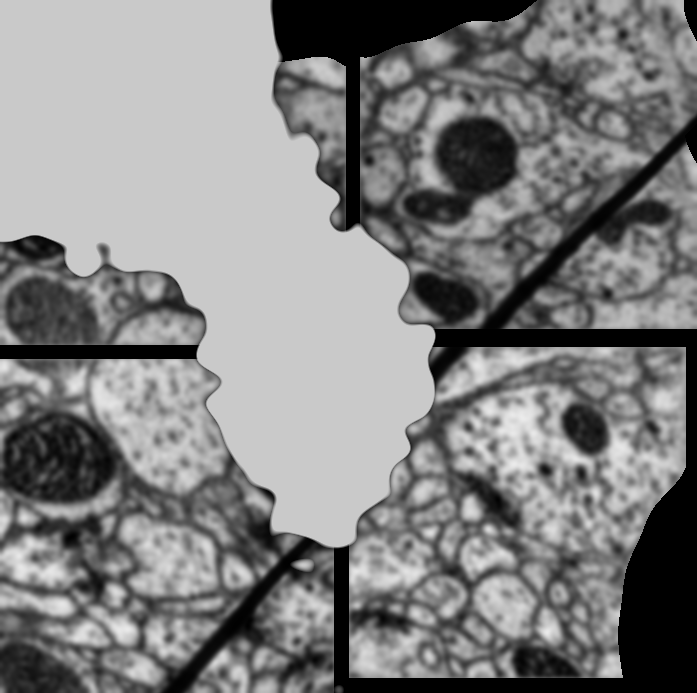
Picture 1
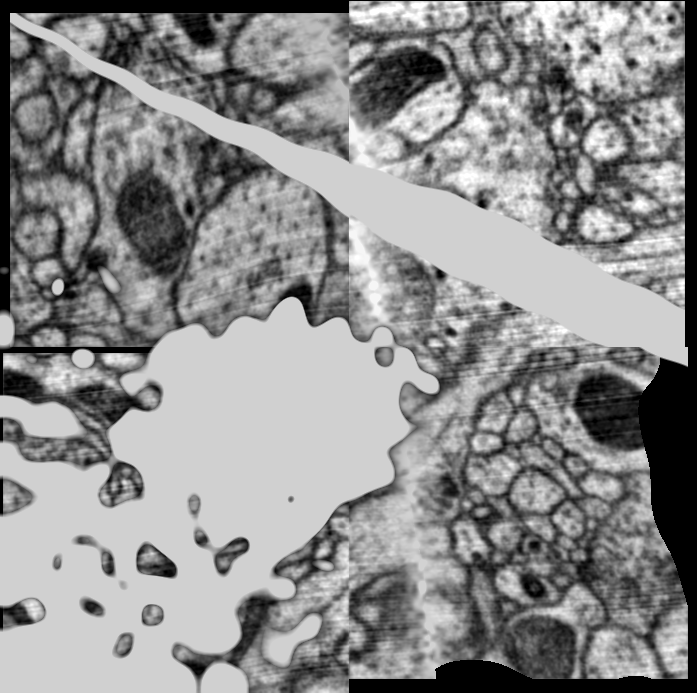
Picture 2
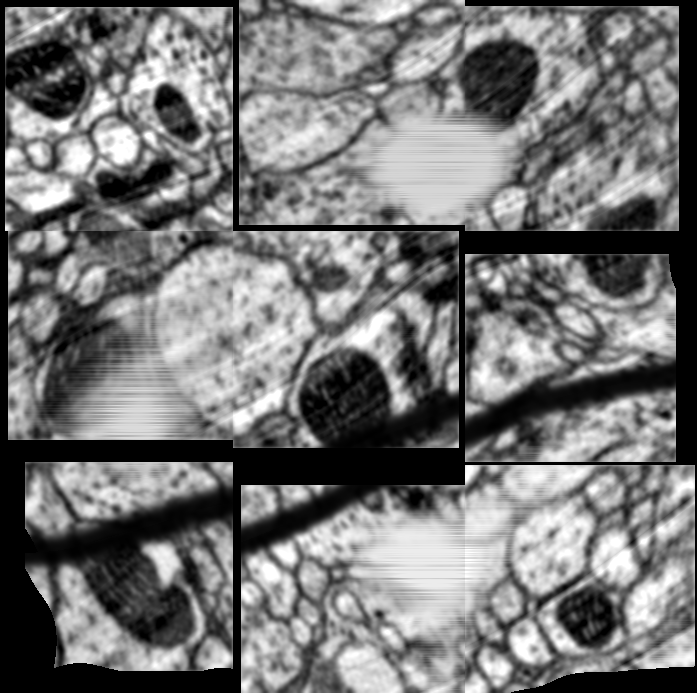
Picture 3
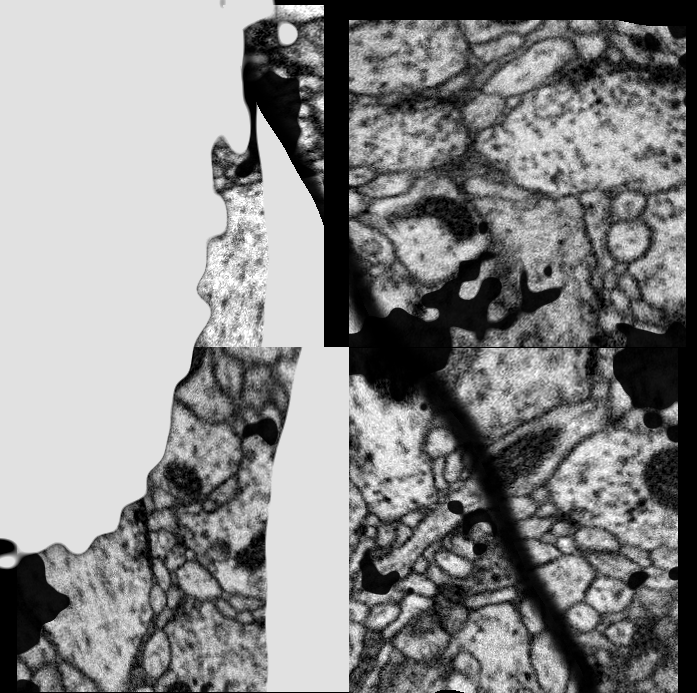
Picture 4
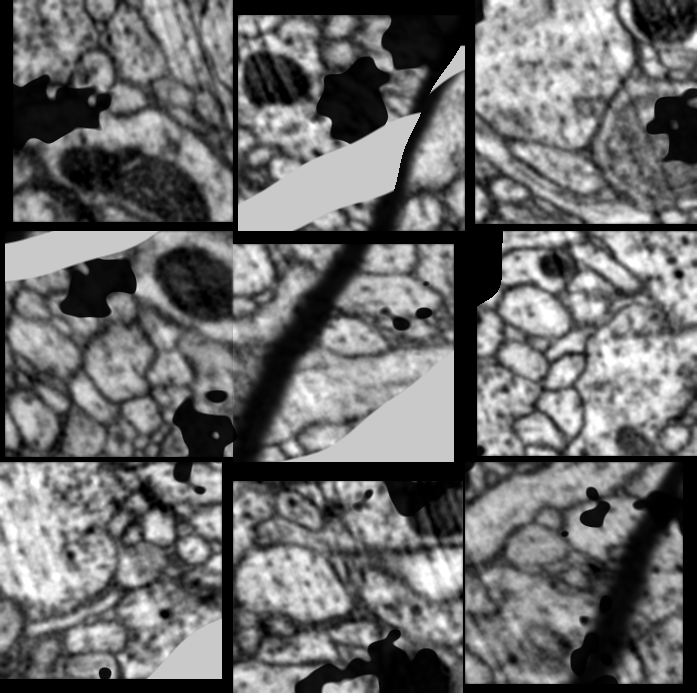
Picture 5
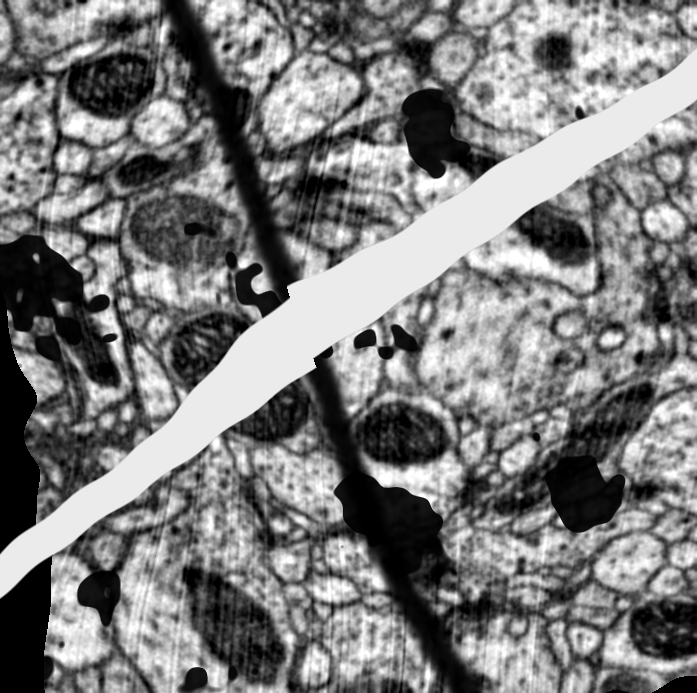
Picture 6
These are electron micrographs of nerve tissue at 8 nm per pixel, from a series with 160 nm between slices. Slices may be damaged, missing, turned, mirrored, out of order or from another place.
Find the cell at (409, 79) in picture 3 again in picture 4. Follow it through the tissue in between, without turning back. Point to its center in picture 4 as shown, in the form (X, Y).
(536, 66)

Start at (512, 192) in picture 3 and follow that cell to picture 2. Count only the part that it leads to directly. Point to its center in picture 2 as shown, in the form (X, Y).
(605, 142)

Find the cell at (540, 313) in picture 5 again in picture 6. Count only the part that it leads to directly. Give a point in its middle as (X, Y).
(162, 125)

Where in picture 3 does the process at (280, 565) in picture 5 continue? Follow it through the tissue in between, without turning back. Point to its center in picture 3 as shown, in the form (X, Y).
(280, 133)

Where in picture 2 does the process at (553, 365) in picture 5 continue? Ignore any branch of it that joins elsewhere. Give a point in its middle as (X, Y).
(76, 145)

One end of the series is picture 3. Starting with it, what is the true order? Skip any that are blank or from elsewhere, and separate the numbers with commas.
3, 1, 6, 4, 2, 5

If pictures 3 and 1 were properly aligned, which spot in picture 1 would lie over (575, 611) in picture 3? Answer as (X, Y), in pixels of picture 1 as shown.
(535, 670)

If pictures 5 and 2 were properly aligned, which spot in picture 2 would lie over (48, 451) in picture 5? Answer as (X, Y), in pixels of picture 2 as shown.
(480, 541)

